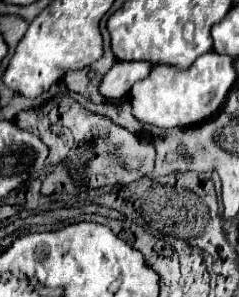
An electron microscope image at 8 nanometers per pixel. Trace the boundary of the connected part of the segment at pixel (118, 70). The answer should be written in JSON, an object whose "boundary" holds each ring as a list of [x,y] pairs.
{"boundary":[[[116,62],[100,82],[100,94],[106,100],[120,100],[128,96],[130,88],[144,80],[152,70],[150,62]]]}

